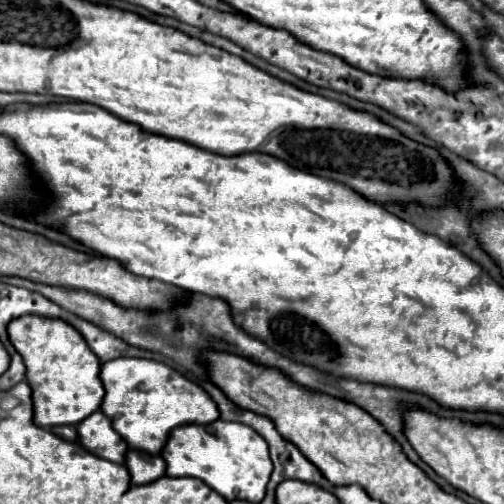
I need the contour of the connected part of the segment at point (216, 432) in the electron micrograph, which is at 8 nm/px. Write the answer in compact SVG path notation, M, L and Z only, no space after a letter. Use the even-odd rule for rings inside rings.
M217 420L207 426L187 424L171 432L161 456L167 460L169 476L193 476L203 480L225 500L247 500L261 502L273 464L269 458L269 448L263 436L253 428L237 422Z

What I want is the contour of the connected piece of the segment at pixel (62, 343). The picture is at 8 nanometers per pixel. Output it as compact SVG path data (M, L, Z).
M21 316L9 324L9 340L27 366L27 382L33 390L35 424L43 428L79 424L99 410L105 396L99 378L101 362L71 324L47 316Z

